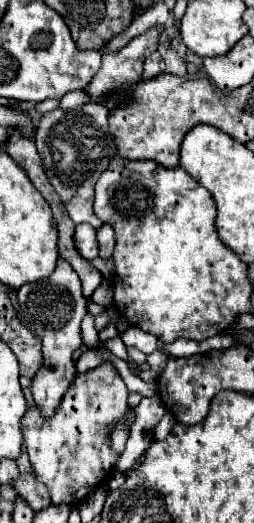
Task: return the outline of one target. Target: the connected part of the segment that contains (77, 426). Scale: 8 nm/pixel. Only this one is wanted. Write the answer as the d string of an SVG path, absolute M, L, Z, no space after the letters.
M102 363L88 373L76 375L58 409L48 419L42 415L40 407L28 407L22 417L26 451L34 473L48 487L52 503L82 503L90 491L108 479L118 455L110 449L110 439L104 435L104 427L116 423L124 411L128 411L128 389L112 363Z

